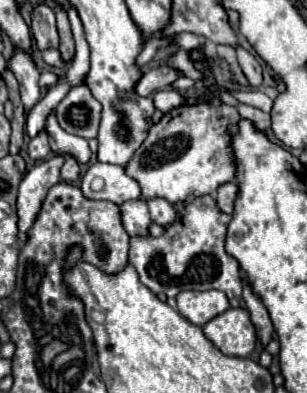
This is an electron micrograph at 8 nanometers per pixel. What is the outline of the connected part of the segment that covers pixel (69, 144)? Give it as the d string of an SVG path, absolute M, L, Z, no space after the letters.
M55 113L49 115L45 123L45 131L49 133L49 145L55 155L71 155L79 163L89 163L91 151L89 151L87 139L81 139L77 135L69 135L67 131L63 131L55 119Z

